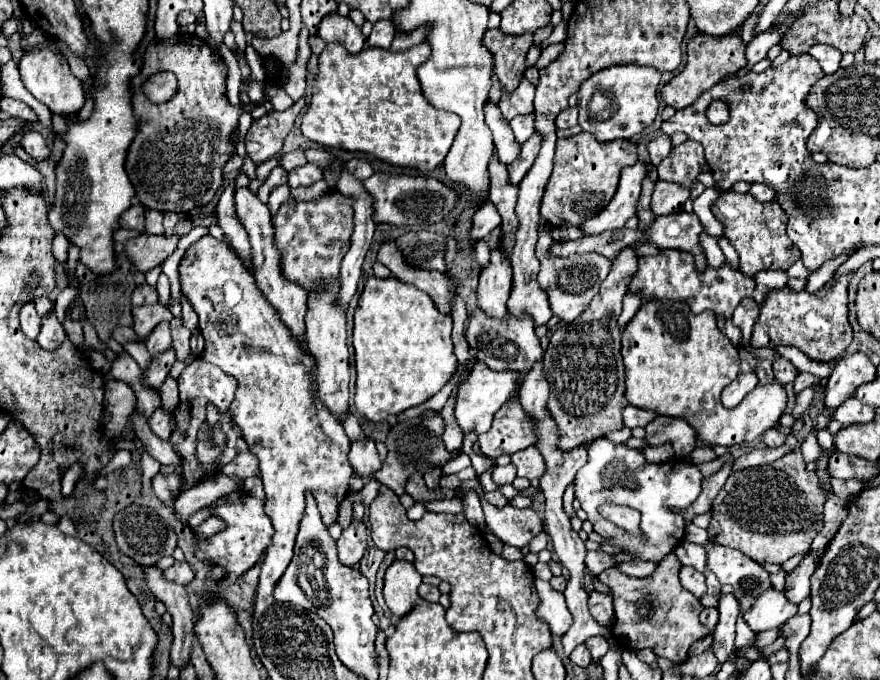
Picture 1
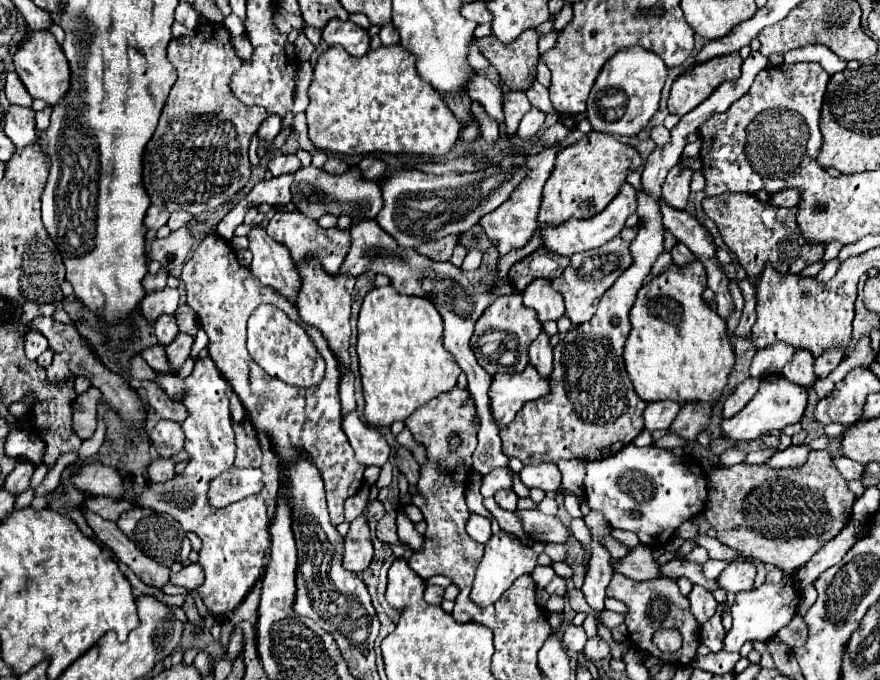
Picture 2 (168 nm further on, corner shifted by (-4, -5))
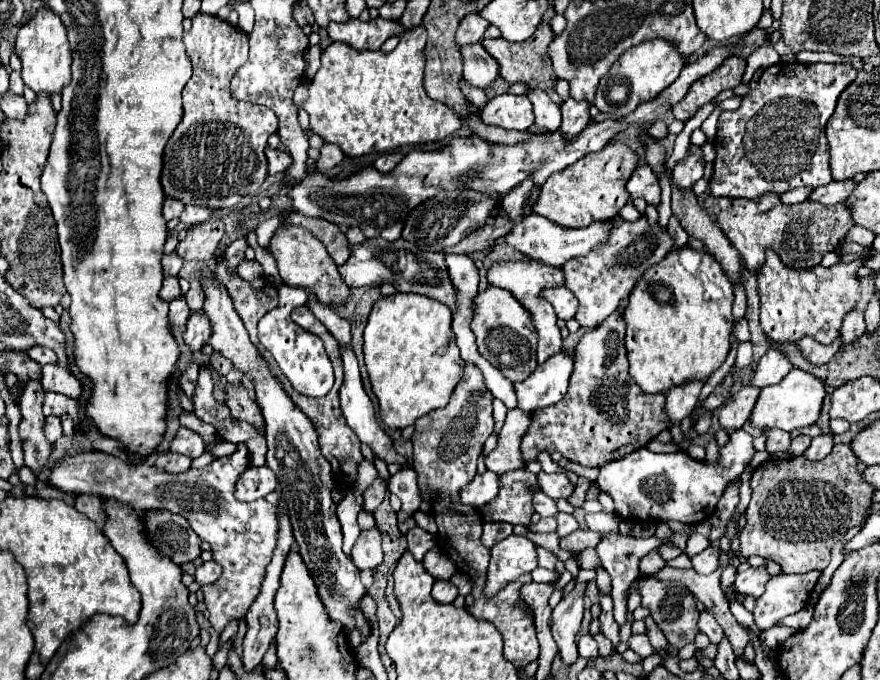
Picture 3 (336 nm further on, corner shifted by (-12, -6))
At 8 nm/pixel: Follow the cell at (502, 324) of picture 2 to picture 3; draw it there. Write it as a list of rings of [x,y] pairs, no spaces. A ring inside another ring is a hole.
[[[489,286],[485,292],[475,298],[477,310],[471,320],[471,330],[477,338],[479,354],[489,360],[497,370],[503,372],[511,382],[525,380],[537,366],[537,330],[533,326],[533,318],[529,310],[509,294],[509,290],[501,290],[497,286]]]

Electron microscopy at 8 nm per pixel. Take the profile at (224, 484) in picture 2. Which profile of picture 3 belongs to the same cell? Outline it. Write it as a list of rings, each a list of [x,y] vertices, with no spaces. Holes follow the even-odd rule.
[[[249,466],[235,484],[235,498],[241,502],[251,502],[265,498],[277,488],[277,478],[269,466]]]

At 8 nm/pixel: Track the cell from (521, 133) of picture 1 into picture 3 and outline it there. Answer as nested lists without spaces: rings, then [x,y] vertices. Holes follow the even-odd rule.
[[[529,90],[527,96],[529,96],[529,100],[533,104],[533,112],[535,112],[535,128],[541,132],[555,132],[557,126],[561,124],[559,106],[555,102],[551,102],[551,98],[541,90]]]

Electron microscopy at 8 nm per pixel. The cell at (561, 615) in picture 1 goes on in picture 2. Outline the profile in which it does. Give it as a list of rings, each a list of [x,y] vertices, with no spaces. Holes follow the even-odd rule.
[[[569,625],[569,627],[567,627],[567,631],[563,633],[563,645],[565,645],[569,651],[573,651],[573,653],[583,651],[585,641],[587,641],[587,635],[585,635],[583,627]]]

